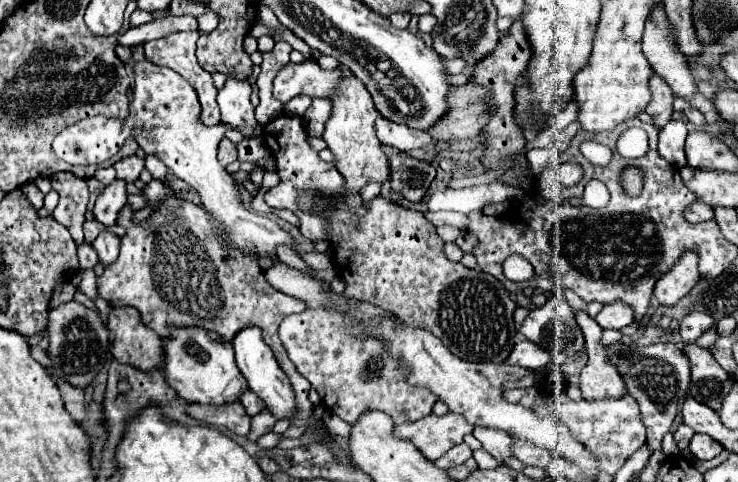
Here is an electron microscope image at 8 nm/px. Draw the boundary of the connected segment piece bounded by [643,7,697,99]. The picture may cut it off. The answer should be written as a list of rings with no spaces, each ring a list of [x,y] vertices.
[[[657,7],[653,11],[651,21],[645,27],[643,53],[653,65],[655,73],[667,81],[667,85],[673,89],[677,97],[691,99],[695,95],[697,85],[693,81],[687,61],[683,59],[675,41],[671,39],[669,21],[665,17],[663,7]]]

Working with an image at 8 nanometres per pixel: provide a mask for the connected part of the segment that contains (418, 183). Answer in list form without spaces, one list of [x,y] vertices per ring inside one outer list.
[[[383,147],[391,161],[391,185],[405,199],[417,203],[427,193],[431,181],[435,179],[435,167],[431,163],[413,159],[405,153],[395,153],[395,149]]]

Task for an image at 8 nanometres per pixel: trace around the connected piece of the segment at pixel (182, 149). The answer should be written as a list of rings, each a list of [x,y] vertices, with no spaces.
[[[151,61],[133,63],[133,97],[129,103],[129,115],[125,119],[111,119],[97,115],[95,119],[83,119],[63,129],[55,137],[55,153],[59,159],[71,165],[95,165],[117,155],[127,139],[135,139],[145,155],[159,157],[179,179],[197,189],[209,215],[229,233],[221,233],[233,247],[253,249],[255,257],[267,253],[271,257],[279,245],[291,245],[293,239],[277,223],[257,215],[239,201],[241,187],[231,179],[223,165],[217,161],[217,145],[225,137],[227,127],[207,127],[201,123],[201,105],[195,89],[179,77],[173,69],[155,65]]]

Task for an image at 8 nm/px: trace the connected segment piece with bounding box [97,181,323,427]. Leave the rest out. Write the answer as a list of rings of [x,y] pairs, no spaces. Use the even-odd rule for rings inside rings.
[[[159,181],[145,185],[143,195],[151,205],[157,205],[159,211],[149,219],[151,227],[135,227],[131,223],[131,209],[127,205],[121,209],[117,223],[127,227],[127,235],[121,239],[121,253],[117,261],[97,279],[99,295],[111,307],[135,307],[143,325],[153,329],[161,339],[171,337],[171,327],[201,327],[231,343],[239,329],[259,325],[263,341],[267,341],[293,385],[297,397],[297,421],[293,423],[313,427],[323,425],[321,421],[311,423],[313,405],[307,399],[311,385],[295,369],[295,365],[291,365],[277,333],[283,317],[305,311],[307,305],[295,297],[275,291],[265,281],[257,261],[243,257],[241,249],[227,249],[227,245],[219,241],[219,233],[215,233],[205,209],[175,197],[175,191],[165,189]],[[161,197],[165,197],[163,203],[157,201]]]

